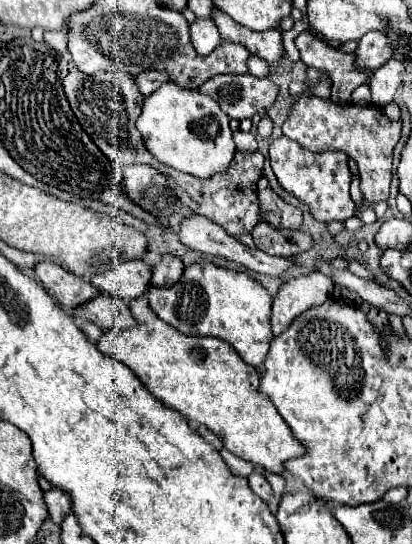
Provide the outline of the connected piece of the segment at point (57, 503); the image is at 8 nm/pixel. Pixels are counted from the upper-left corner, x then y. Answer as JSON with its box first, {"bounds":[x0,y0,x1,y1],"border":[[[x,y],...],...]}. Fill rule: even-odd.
{"bounds":[44,487,70,525],"border":[[[52,487],[48,493],[44,493],[44,501],[46,501],[46,507],[48,507],[50,519],[56,525],[60,525],[64,521],[64,517],[70,513],[70,497],[68,497],[68,493],[64,493],[62,489]],[[48,501],[52,501],[52,503],[48,505]]]}

